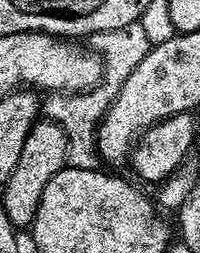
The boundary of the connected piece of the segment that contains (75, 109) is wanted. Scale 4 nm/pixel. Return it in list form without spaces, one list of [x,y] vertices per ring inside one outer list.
[[[143,22],[122,25],[122,29],[100,31],[91,36],[90,47],[104,60],[104,75],[96,87],[88,91],[75,93],[52,93],[43,100],[42,115],[45,119],[57,123],[66,133],[68,150],[66,152],[67,166],[78,169],[97,170],[100,159],[96,154],[96,129],[104,119],[104,114],[110,109],[114,97],[126,85],[126,77],[138,69],[142,57],[154,46],[153,40],[148,40],[148,31]]]

